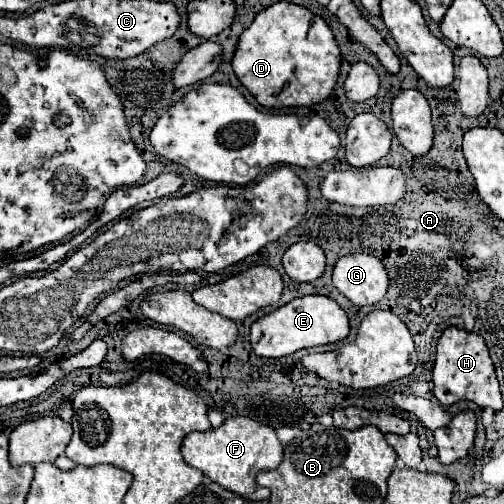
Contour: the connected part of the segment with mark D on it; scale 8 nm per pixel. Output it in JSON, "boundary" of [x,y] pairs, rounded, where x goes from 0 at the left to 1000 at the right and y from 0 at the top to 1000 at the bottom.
{"boundary":[[[552,2],[516,22],[500,50],[480,62],[460,137],[516,208],[607,212],[651,196],[675,141],[675,97],[639,34],[587,6]]]}

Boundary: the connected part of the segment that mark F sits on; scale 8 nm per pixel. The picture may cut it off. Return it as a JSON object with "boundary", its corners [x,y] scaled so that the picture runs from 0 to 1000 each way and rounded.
{"boundary":[[[456,827],[433,851],[369,863],[361,875],[361,907],[373,923],[397,931],[417,954],[472,978],[484,990],[520,994],[536,986],[536,970],[516,966],[508,958],[508,942],[512,935],[548,931],[556,923],[560,879],[540,847],[496,827]]]}

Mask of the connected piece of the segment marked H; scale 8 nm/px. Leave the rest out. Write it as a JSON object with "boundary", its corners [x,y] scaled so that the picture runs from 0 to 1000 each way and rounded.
{"boundary":[[[889,649],[873,665],[865,685],[857,760],[861,760],[857,780],[877,804],[901,804],[913,792],[929,792],[952,804],[956,812],[960,808],[972,808],[980,815],[996,812],[996,784],[992,784],[988,752],[980,740],[980,724],[976,724],[968,688],[948,661],[933,661],[909,649]]]}

